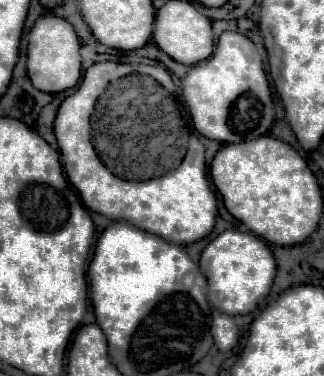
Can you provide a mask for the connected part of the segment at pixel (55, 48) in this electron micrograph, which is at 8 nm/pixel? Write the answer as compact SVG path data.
M41 16L33 30L29 32L29 52L27 52L27 74L31 84L41 92L65 92L77 86L81 78L81 56L79 38L73 26L57 16Z

